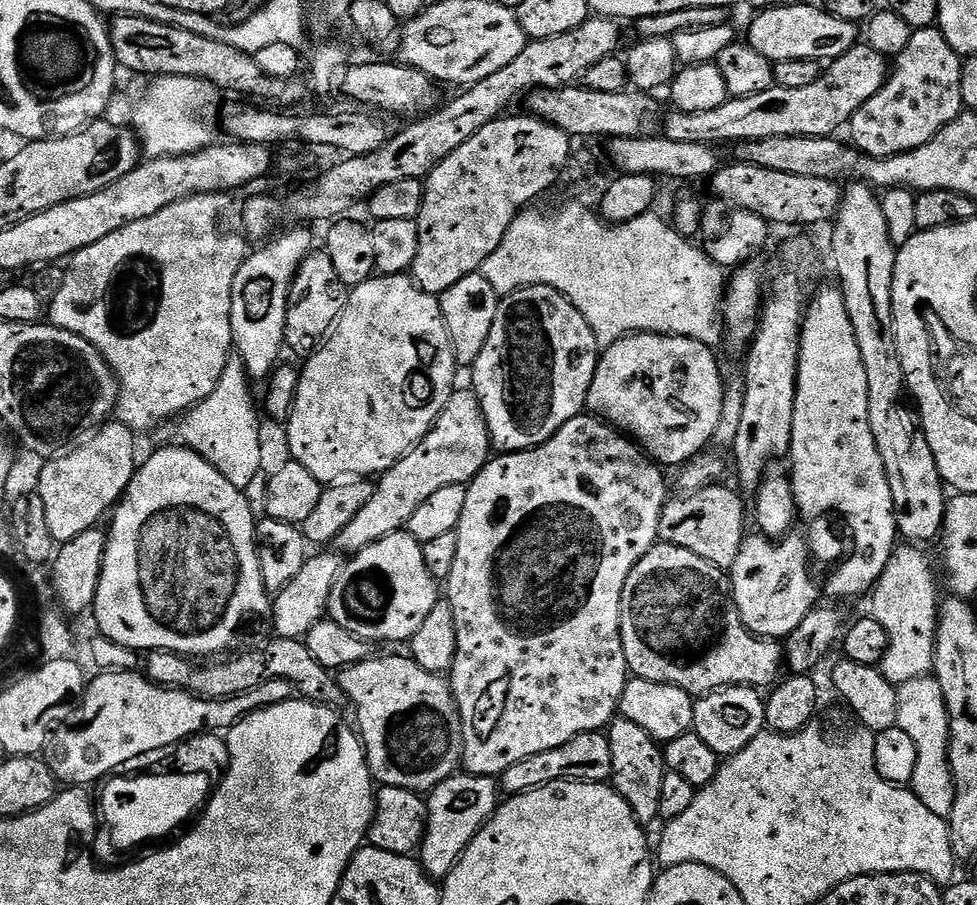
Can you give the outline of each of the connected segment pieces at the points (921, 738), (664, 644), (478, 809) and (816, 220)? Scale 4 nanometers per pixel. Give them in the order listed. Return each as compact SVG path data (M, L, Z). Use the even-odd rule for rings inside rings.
M935 675L919 676L899 685L898 718L896 727L906 730L918 750L918 763L914 766L914 778L910 785L912 793L926 806L942 817L948 817L954 810L956 787L952 777L952 767L948 761L950 746L950 722L946 710L946 698L942 698L942 686L938 686Z
M658 542L630 570L626 586L622 586L620 603L622 650L626 654L629 673L635 679L662 682L686 690L699 698L719 688L741 684L747 688L768 690L781 679L784 649L779 640L755 636L742 622L732 597L732 581L725 569L698 558L690 550Z
M467 774L451 776L449 780L443 780L438 787L427 793L428 825L418 849L418 859L427 876L437 882L448 877L452 867L470 846L470 842L496 811L496 796L498 797L498 784L493 777Z
M731 162L722 166L710 178L712 192L717 201L734 208L750 210L767 220L769 225L776 224L824 224L835 221L836 211L840 209L842 188L835 180L826 178L806 178L802 174L782 174L782 170L766 170L766 166L754 166L743 162Z

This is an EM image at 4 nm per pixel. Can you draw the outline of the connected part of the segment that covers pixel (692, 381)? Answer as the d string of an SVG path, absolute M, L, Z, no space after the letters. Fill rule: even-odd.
M634 332L631 336L624 336L618 342L607 345L599 353L594 382L590 382L590 390L588 391L587 411L603 420L605 424L610 424L613 428L623 432L625 436L635 441L647 455L651 456L661 466L667 466L667 464L683 466L695 461L696 457L707 449L704 447L715 438L716 431L720 428L720 419L724 416L724 380L720 377L720 364L716 361L716 354L713 349L708 348L702 342L685 336L663 336L657 332Z

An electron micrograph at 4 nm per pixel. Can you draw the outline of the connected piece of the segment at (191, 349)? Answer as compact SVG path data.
M214 192L187 196L150 218L106 234L102 242L94 242L94 246L86 246L71 257L64 285L52 300L50 296L47 319L55 328L86 338L100 351L120 383L119 423L137 434L151 433L203 402L218 386L222 370L233 355L234 278L248 259L250 247L239 231L220 232L220 215L231 206L232 198Z

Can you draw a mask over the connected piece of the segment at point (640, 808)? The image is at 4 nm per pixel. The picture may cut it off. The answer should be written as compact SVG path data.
M623 718L613 719L606 729L606 735L612 759L611 787L616 789L626 806L630 806L641 825L657 823L662 806L662 778L666 771L661 745L650 733L642 730L642 726Z

